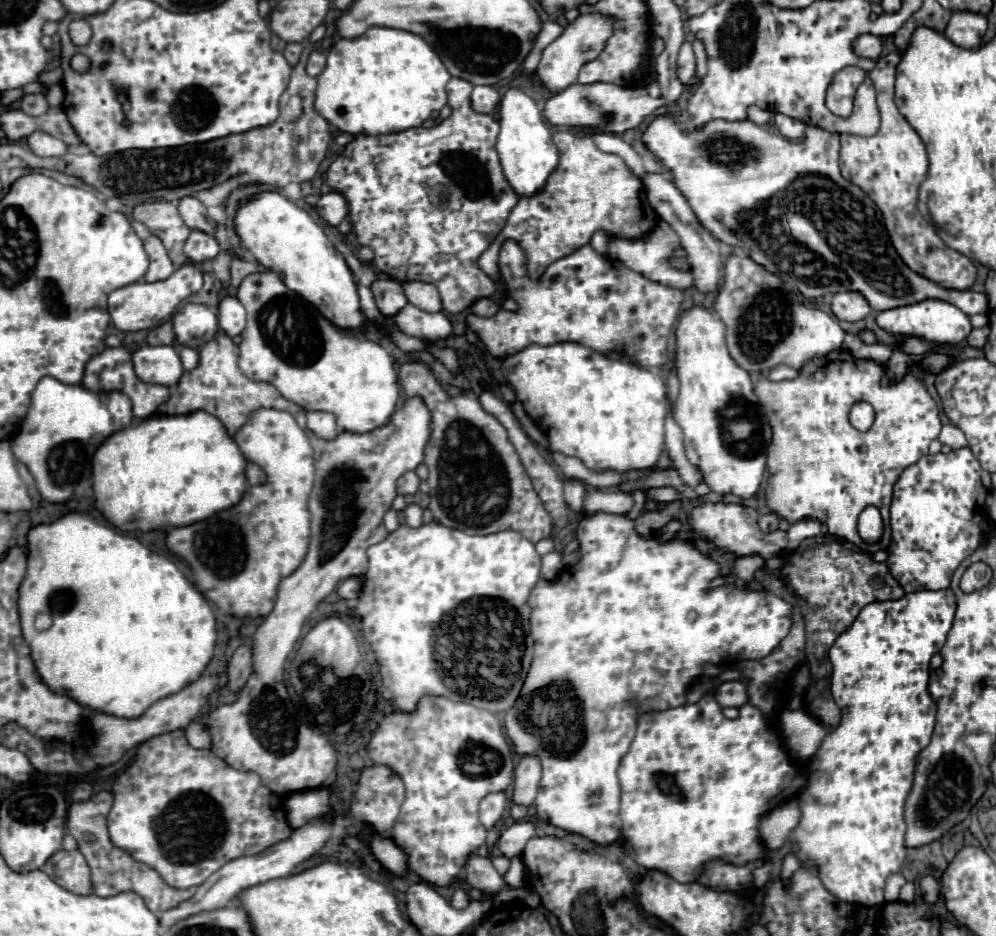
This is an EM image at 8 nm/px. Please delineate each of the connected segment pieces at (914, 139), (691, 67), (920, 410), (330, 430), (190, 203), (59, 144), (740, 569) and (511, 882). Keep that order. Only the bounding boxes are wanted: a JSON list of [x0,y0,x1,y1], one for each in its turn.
[[840,52,976,288],[678,42,696,84],[754,348,942,554],[308,412,338,440],[178,196,214,234],[28,132,68,156],[732,554,764,580],[504,856,526,888]]

